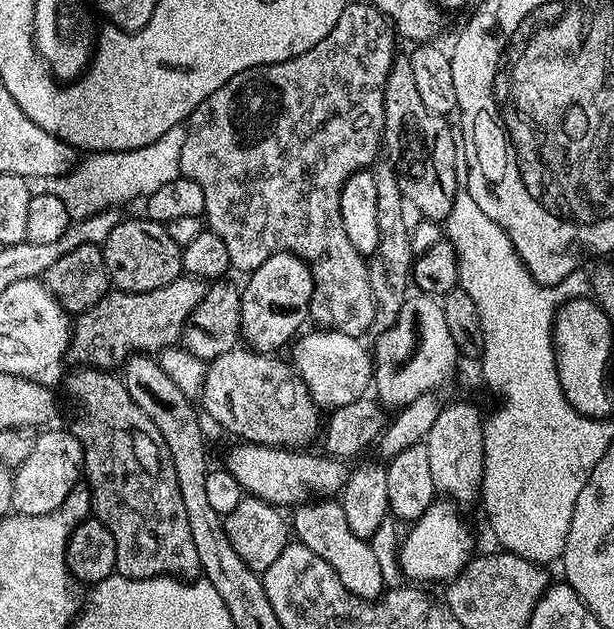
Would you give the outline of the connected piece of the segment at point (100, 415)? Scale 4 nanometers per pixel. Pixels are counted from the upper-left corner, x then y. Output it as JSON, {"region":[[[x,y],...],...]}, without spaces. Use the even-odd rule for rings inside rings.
{"region":[[[93,367],[73,371],[66,389],[78,396],[82,414],[75,419],[72,432],[82,445],[84,484],[90,491],[93,516],[116,539],[117,576],[197,578],[202,572],[200,555],[196,555],[196,543],[192,543],[188,511],[184,511],[184,499],[180,499],[180,483],[176,483],[176,467],[164,435],[136,407],[121,376]]]}

